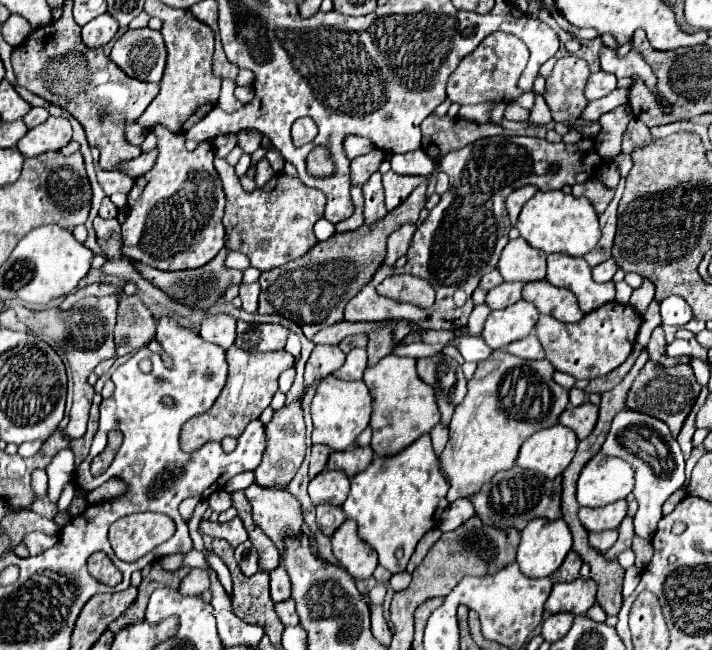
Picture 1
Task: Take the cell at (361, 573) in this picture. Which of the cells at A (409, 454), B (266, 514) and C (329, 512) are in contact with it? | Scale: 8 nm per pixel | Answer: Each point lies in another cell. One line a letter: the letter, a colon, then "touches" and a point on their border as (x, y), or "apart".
A: touches (363, 540)
B: apart
C: touches (337, 528)

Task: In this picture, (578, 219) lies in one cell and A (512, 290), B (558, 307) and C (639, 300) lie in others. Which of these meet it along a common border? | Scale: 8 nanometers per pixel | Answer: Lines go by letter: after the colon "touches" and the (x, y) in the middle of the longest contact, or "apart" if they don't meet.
A: apart
B: apart
C: apart

